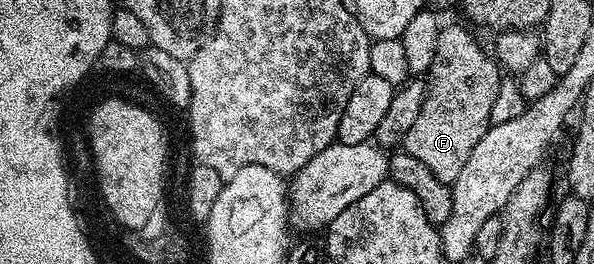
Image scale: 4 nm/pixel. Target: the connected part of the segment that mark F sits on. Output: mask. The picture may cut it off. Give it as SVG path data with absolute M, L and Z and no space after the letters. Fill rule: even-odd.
M441 25L434 60L426 75L425 98L414 124L403 137L403 153L422 160L438 180L452 183L470 160L474 144L488 130L490 108L494 108L501 81L502 70L495 57L480 47L479 40L466 27Z

